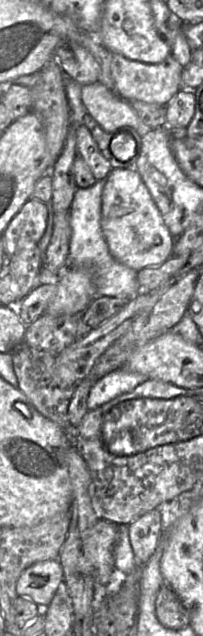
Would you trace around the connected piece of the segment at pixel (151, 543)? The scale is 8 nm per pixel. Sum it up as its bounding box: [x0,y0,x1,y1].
[127,509,161,566]

